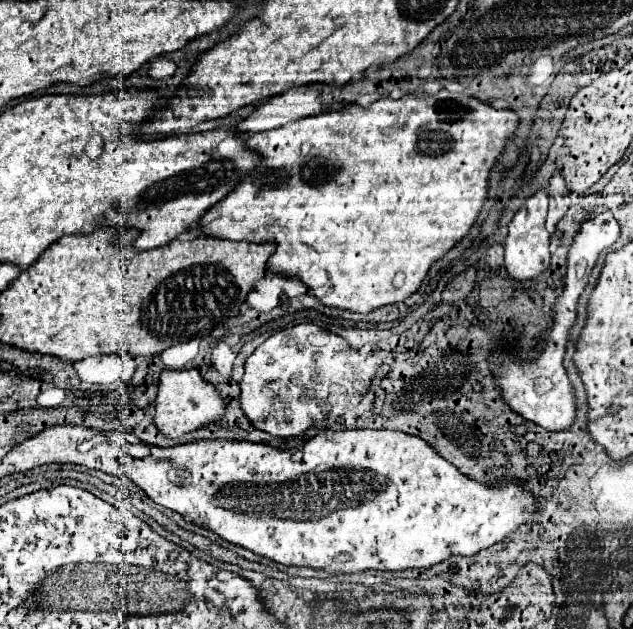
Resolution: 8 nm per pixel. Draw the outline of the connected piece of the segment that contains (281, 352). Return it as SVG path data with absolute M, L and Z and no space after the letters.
M304 322L270 336L246 360L246 372L238 382L240 408L254 428L282 440L296 438L314 422L354 410L368 394L380 364L376 354L358 352L344 338Z

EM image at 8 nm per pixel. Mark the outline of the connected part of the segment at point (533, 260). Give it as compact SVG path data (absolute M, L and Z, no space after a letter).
M536 190L522 206L520 210L514 214L514 218L508 224L508 236L504 242L504 262L506 262L506 270L512 278L516 280L530 280L534 276L538 276L540 272L544 272L550 264L550 234L544 228L544 220L546 220L546 212L548 212L548 196L544 190Z

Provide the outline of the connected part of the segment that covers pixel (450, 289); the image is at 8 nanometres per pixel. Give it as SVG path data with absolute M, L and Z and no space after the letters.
M468 268L466 272L454 276L448 282L448 286L442 292L442 302L452 302L452 300L466 298L468 292L474 288L474 284L476 284L476 270L474 268Z

